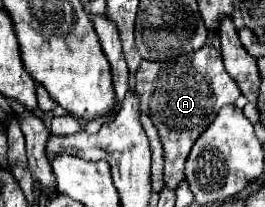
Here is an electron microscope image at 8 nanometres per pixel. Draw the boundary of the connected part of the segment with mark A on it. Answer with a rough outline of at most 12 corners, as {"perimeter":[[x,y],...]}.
{"perimeter":[[215,46],[137,68],[177,188],[193,142],[241,90]]}

